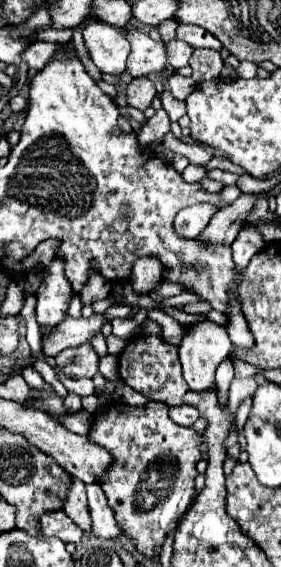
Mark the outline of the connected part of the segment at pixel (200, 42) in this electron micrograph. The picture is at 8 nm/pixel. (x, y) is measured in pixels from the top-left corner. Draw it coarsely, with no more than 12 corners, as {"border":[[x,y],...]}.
{"border":[[178,26],[178,38],[218,52],[222,42],[200,26]]}

